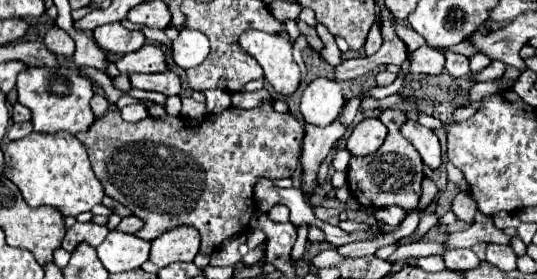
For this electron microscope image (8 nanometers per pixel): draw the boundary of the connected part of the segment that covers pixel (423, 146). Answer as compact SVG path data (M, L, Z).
M406 120L404 126L400 128L400 132L420 152L420 156L428 168L440 166L440 162L442 162L440 160L440 144L438 144L438 136L434 134L434 130L424 128L414 120Z

